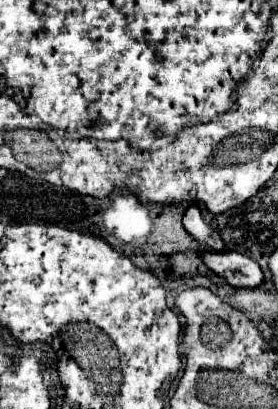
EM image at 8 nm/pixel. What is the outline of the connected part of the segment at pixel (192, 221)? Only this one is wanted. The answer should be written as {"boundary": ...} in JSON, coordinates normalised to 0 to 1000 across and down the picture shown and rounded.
{"boundary":[[[694,501],[694,506],[680,506],[680,511],[665,516],[665,526],[658,526],[658,550],[665,550],[665,560],[680,565],[680,575],[701,579],[716,594],[745,599],[745,604],[766,609],[766,614],[809,614],[802,584],[788,579],[788,570],[773,570],[773,565],[730,540],[730,531],[723,531],[723,521],[716,521],[716,506]]]}

